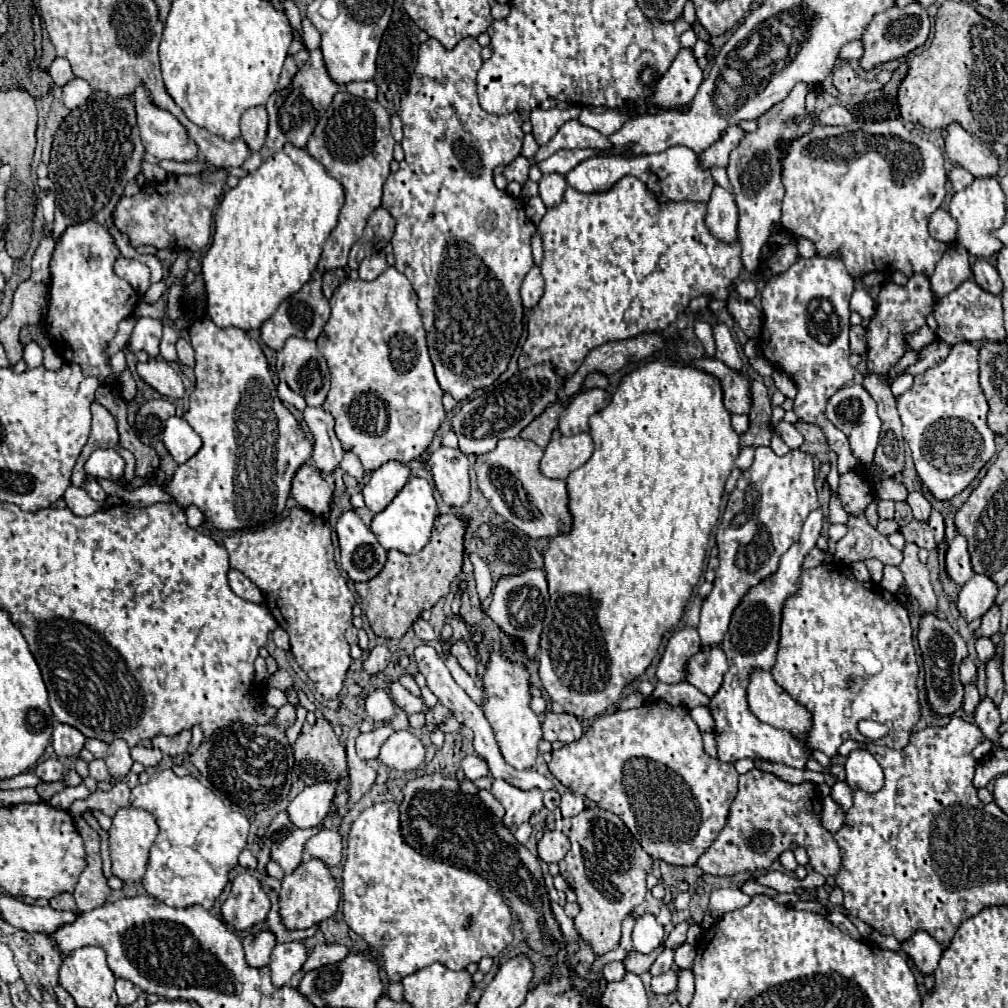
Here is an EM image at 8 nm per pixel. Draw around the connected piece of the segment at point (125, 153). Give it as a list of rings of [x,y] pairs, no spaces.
[[[94,91],[94,95],[86,101],[86,105],[74,109],[60,125],[56,137],[54,137],[54,145],[52,145],[52,157],[50,157],[50,177],[56,185],[56,221],[54,221],[54,237],[58,239],[62,235],[62,231],[72,225],[72,223],[82,223],[88,219],[100,221],[111,235],[116,239],[118,249],[122,251],[122,255],[129,259],[140,259],[142,263],[146,263],[152,271],[150,281],[158,283],[162,279],[162,263],[156,255],[140,255],[132,245],[127,234],[116,229],[113,221],[113,211],[116,209],[116,203],[122,199],[124,195],[124,185],[132,179],[138,177],[138,173],[142,171],[142,159],[144,159],[144,145],[140,141],[140,133],[138,133],[138,123],[136,123],[136,111],[134,111],[134,103],[128,99],[114,99],[106,93]]]

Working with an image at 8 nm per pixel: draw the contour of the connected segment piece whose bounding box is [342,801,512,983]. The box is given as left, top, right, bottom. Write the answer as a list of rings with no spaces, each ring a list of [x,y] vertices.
[[[394,801],[374,803],[352,823],[342,883],[344,921],[382,955],[384,969],[392,983],[426,965],[432,965],[434,961],[454,971],[466,969],[468,963],[478,963],[486,955],[496,957],[508,943],[512,943],[512,913],[504,897],[494,891],[480,875],[428,859],[404,843],[400,831],[400,809]]]

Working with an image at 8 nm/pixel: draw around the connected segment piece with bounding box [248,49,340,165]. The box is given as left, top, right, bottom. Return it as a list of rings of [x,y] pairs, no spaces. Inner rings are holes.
[[[320,49],[310,51],[310,59],[298,69],[292,83],[284,91],[270,95],[270,101],[266,103],[266,111],[270,113],[270,129],[268,129],[264,147],[248,157],[250,165],[260,165],[262,159],[280,151],[284,147],[284,143],[288,143],[288,141],[294,147],[306,147],[320,115],[324,115],[324,111],[332,105],[332,99],[338,91],[340,91],[340,85],[330,79],[324,59],[322,59],[322,51]]]

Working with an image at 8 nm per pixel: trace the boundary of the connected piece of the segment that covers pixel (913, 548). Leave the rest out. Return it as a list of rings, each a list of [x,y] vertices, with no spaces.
[[[906,543],[902,553],[904,553],[904,561],[900,565],[900,571],[904,573],[904,581],[910,589],[910,595],[918,603],[918,613],[924,613],[924,611],[938,613],[936,595],[934,595],[932,585],[930,585],[928,567],[918,561],[918,545]]]

